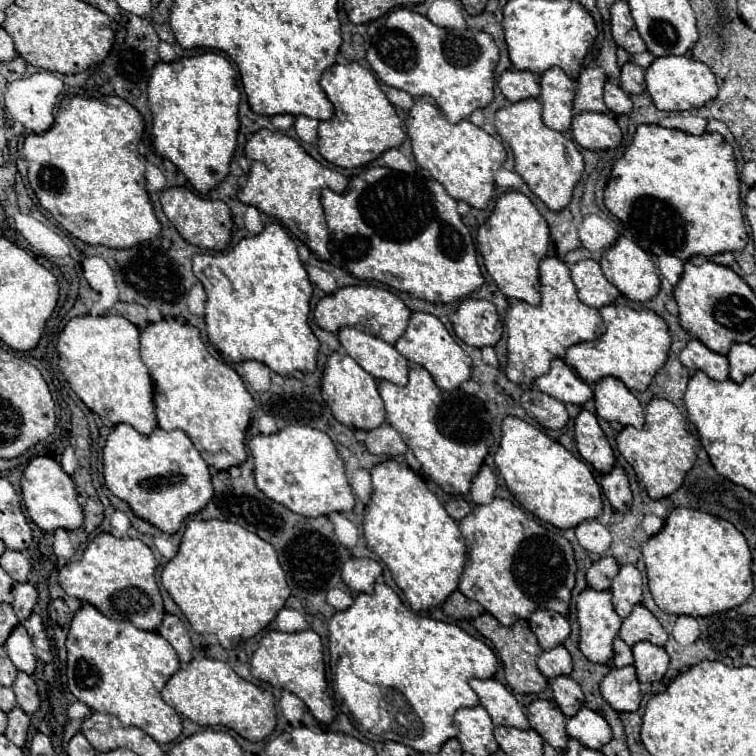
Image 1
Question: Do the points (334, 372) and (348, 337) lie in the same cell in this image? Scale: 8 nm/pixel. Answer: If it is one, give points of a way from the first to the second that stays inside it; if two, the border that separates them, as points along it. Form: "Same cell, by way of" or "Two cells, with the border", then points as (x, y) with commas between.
Two cells, with the border (341, 349), (345, 350), (367, 373), (370, 373), (379, 381)

